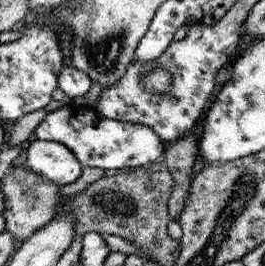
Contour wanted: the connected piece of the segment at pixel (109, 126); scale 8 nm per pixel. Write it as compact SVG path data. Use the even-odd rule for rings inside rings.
M64 105L46 113L31 138L60 143L67 147L81 167L100 167L107 172L123 171L156 161L169 148L150 128L102 117L93 107Z

